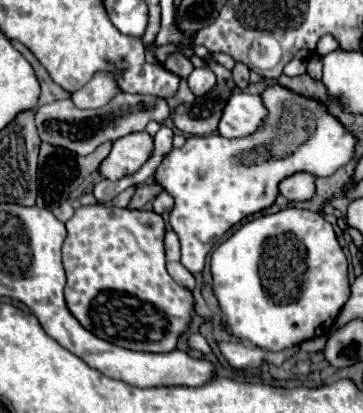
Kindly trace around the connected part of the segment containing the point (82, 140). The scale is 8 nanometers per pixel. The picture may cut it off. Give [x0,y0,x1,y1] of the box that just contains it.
[36,92,172,156]

